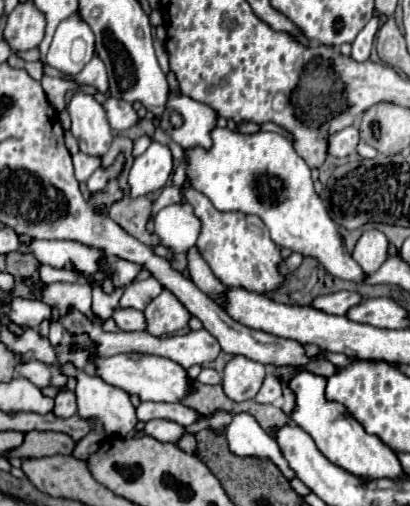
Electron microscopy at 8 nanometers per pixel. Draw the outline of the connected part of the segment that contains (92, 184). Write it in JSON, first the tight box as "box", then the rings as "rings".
{"box":[86,156,122,192],"rings":[[[118,156],[118,160],[116,160],[108,170],[98,168],[98,170],[86,180],[88,192],[100,192],[100,190],[104,190],[106,184],[108,184],[108,180],[114,180],[120,170],[122,170],[122,156]]]}

